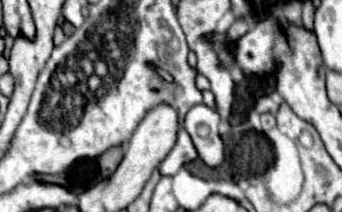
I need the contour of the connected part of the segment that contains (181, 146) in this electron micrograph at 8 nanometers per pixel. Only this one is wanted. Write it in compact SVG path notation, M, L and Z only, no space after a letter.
M179 131L179 137L177 137L175 147L163 159L163 165L159 165L159 171L163 175L175 175L185 163L189 163L193 159L197 159L195 145L193 145L193 141L191 141L191 137L189 137L187 131Z

